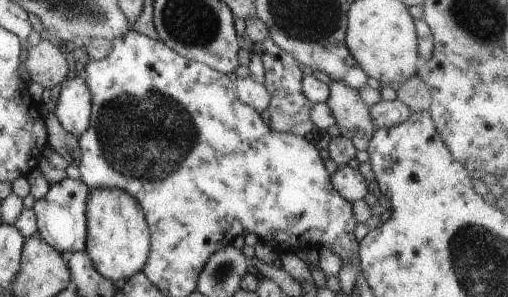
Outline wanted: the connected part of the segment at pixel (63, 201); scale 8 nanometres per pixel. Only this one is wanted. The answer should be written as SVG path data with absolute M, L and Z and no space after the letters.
M65 178L51 184L49 191L35 200L33 211L36 213L36 236L48 243L55 251L66 256L73 252L85 252L86 248L86 207L89 188L83 180Z

